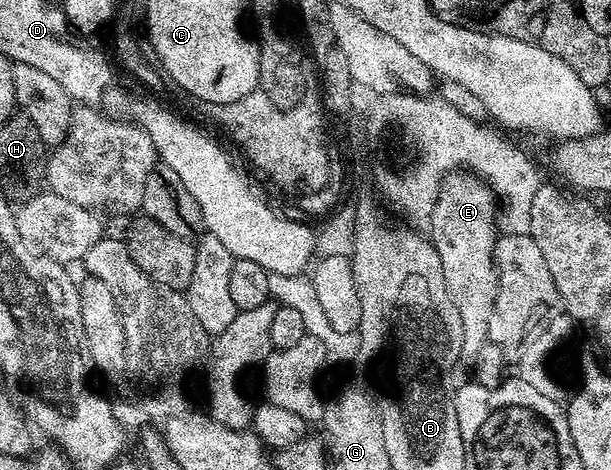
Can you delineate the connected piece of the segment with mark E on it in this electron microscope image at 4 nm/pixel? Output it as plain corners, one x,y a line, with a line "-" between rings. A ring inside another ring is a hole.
459,176
444,181
440,196
429,219
429,241
441,258
445,288
461,316
462,365
474,367
477,352
489,341
489,316
497,300
499,277
495,272
495,240
497,237
497,200
482,181
462,182

